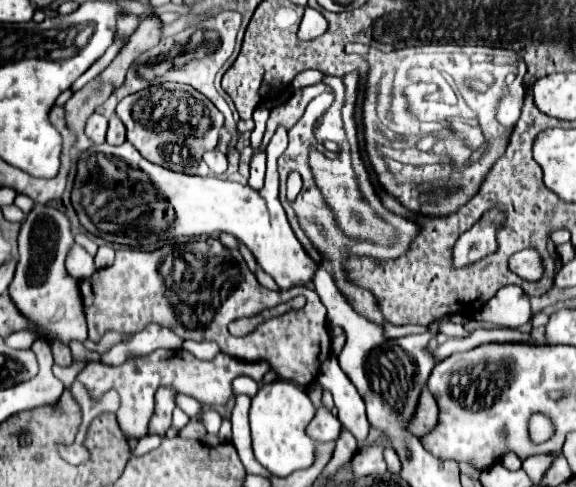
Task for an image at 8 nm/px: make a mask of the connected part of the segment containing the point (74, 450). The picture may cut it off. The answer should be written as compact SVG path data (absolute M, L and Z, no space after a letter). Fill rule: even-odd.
M58 444L58 454L60 458L72 465L79 465L89 458L89 452L83 445L72 444L72 446L64 446Z

